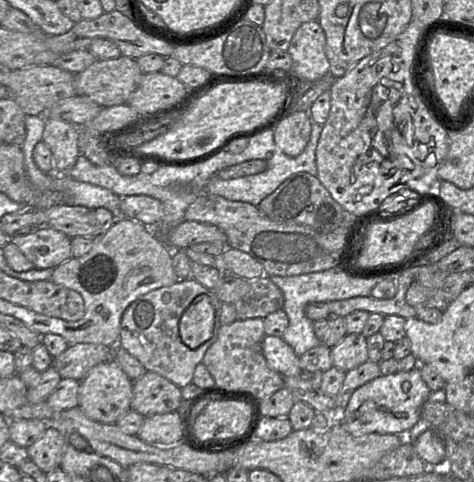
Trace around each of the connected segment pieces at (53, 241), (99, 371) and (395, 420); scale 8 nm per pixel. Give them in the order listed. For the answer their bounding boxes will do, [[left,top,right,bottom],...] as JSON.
[[10,226,72,269],[78,359,133,424],[341,367,430,436]]

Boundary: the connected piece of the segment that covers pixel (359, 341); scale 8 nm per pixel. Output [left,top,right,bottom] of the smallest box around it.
[331,334,368,372]

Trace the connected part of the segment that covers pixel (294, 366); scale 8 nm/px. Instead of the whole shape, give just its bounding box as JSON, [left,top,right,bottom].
[262,335,302,377]

